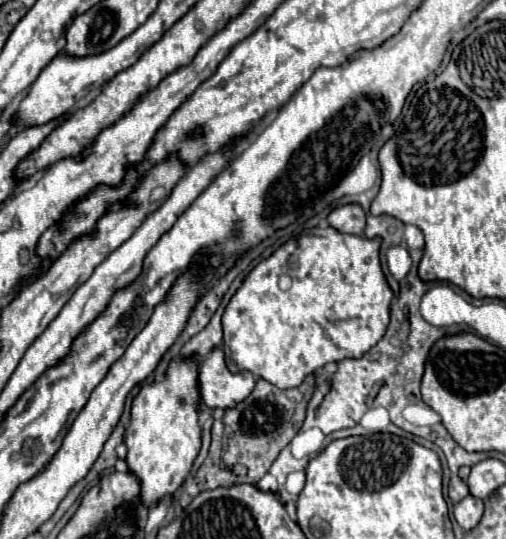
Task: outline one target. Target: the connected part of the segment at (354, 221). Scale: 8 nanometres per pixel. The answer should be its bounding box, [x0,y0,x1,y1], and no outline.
[328,203,366,235]

